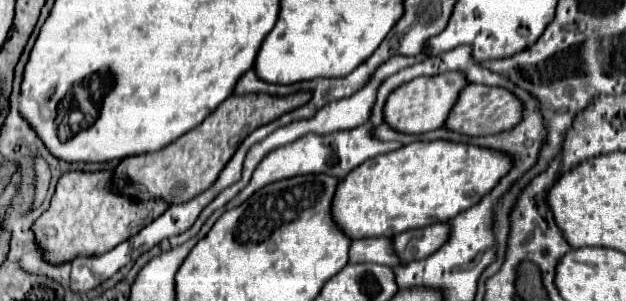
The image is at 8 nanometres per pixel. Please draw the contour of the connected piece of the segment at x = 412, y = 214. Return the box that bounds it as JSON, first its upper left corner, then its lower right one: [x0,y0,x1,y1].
[332,140,512,240]

